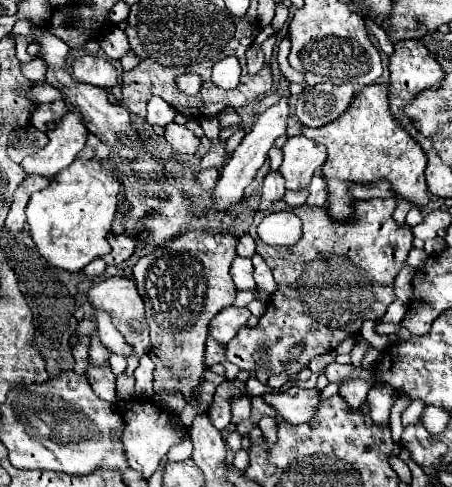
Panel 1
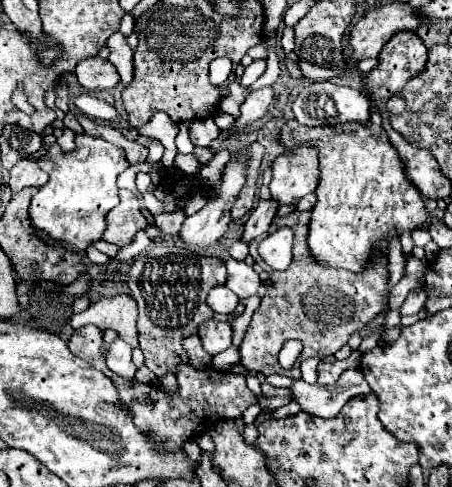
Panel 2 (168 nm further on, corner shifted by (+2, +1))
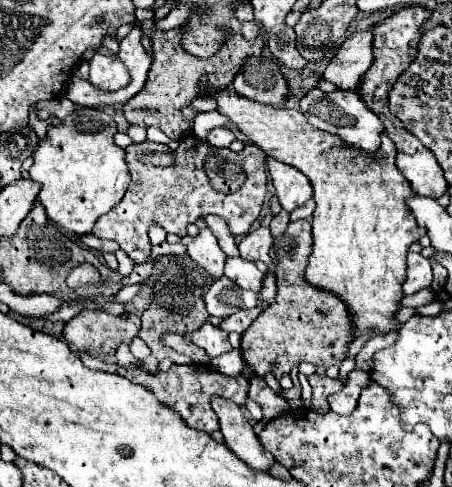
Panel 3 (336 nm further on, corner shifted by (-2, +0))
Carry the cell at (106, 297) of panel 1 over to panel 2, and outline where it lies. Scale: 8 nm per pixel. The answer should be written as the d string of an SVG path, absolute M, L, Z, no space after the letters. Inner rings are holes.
M117 293L113 297L101 297L99 301L91 303L87 311L71 319L73 329L79 329L89 323L101 329L115 329L123 341L127 341L131 347L139 347L137 327L135 327L137 305L133 303L131 295Z

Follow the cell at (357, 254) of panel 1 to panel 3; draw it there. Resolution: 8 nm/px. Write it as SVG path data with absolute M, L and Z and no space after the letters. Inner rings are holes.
M311 218L305 220L297 220L291 222L285 236L285 246L281 246L281 250L277 252L277 298L275 304L271 304L269 308L263 310L263 314L259 314L253 324L245 330L245 334L241 336L241 356L245 360L245 364L251 366L251 370L257 376L265 376L271 370L271 364L277 364L273 370L273 376L279 380L283 374L289 374L289 370L295 364L301 362L309 362L313 366L331 366L331 364L341 364L351 340L353 340L353 330L351 330L351 318L347 314L347 306L333 294L329 292L321 292L313 286L309 286L305 282L305 268L307 268L307 258L311 252Z

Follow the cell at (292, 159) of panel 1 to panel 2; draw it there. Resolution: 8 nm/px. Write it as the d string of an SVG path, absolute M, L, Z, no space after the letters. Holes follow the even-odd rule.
M297 147L285 151L273 163L271 195L281 205L295 205L301 197L309 195L317 187L317 149L315 147Z

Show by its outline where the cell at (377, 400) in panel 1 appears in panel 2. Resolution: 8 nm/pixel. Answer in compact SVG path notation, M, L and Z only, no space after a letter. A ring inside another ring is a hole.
M347 369L339 377L339 381L333 383L333 387L309 385L303 379L297 379L291 385L291 393L293 401L301 405L301 411L323 419L331 419L351 397L371 393L371 387L359 369Z

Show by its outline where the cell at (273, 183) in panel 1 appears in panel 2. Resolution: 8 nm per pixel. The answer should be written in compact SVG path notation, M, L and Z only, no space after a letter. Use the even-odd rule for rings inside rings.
M259 199L259 205L251 211L247 223L245 223L245 231L243 231L243 239L251 241L263 233L267 233L271 219L277 213L279 203L275 199Z

